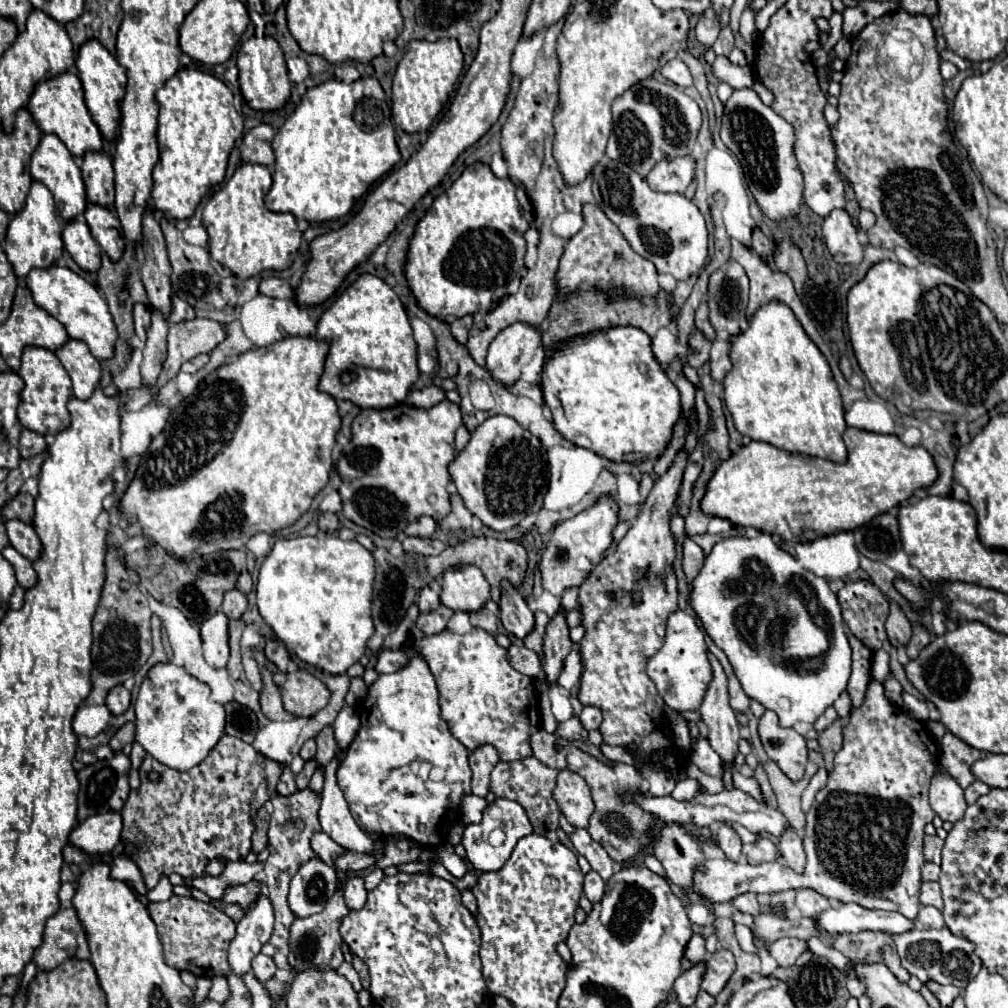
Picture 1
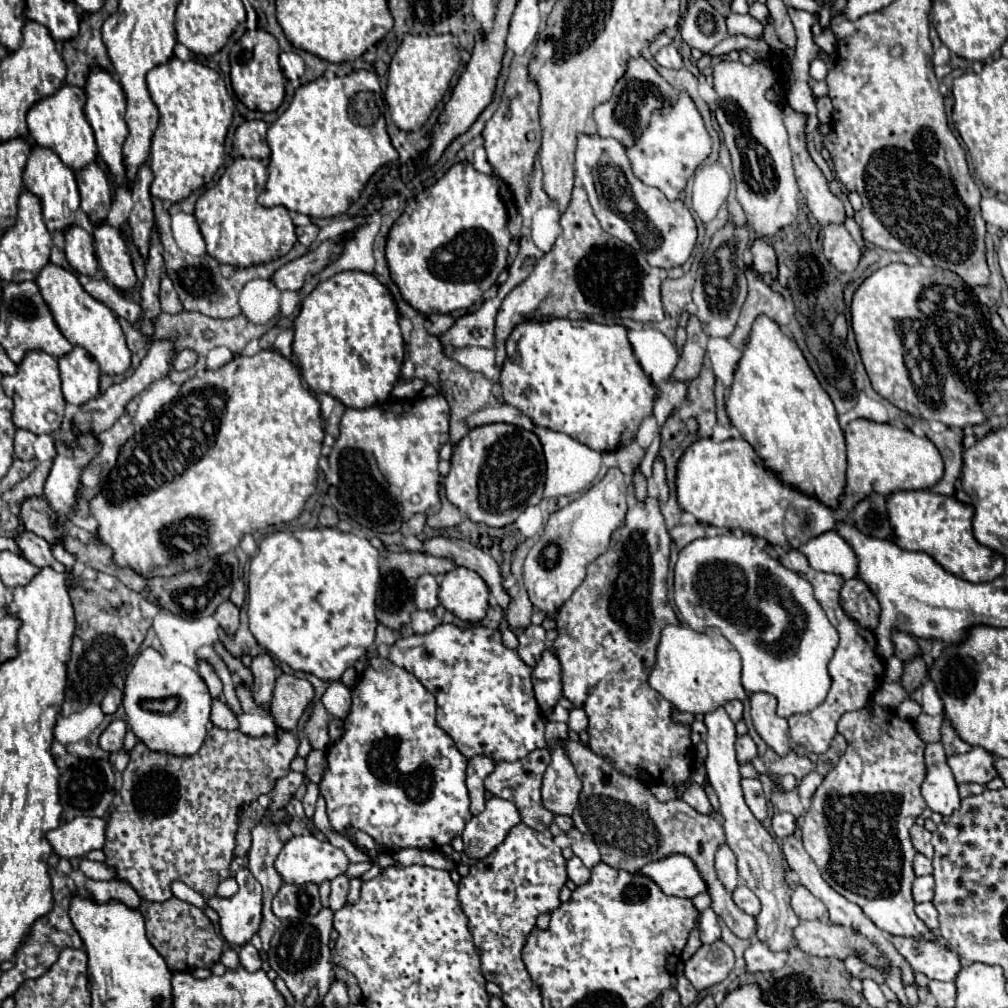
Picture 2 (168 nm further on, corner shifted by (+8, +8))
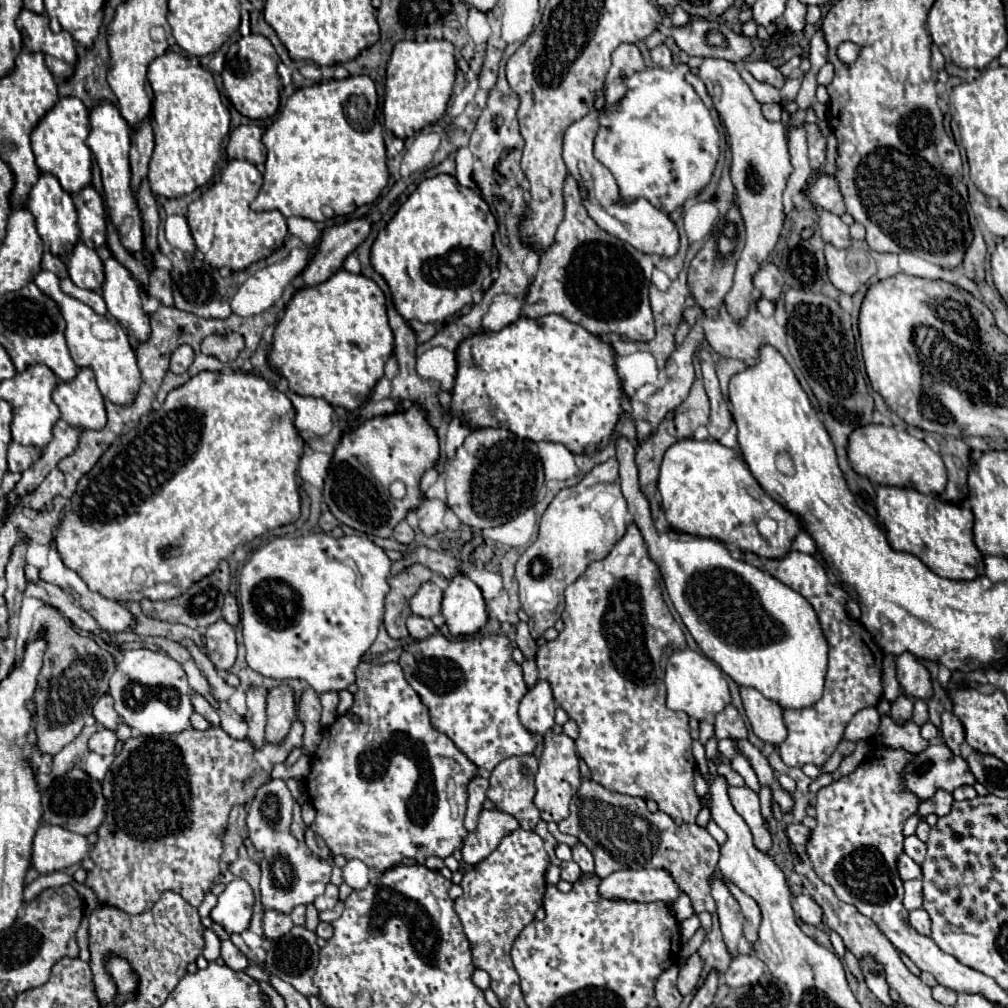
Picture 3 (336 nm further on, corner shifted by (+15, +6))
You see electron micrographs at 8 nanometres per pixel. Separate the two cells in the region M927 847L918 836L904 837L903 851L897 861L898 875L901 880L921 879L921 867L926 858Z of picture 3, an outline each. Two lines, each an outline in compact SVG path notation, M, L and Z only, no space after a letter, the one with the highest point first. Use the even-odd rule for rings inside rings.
M911 835L904 837L903 852L905 852L907 856L910 856L910 858L918 864L918 867L922 867L922 864L926 858L927 847L925 842L918 839L918 836Z
M903 851L899 854L897 870L898 875L903 881L922 878L921 867L918 867L918 864Z

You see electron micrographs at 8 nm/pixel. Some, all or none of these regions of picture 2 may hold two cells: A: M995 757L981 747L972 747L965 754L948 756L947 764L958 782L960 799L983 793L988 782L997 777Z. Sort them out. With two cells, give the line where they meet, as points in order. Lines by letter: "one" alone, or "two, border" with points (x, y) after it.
A: two, border (958, 783), (974, 781), (985, 785)

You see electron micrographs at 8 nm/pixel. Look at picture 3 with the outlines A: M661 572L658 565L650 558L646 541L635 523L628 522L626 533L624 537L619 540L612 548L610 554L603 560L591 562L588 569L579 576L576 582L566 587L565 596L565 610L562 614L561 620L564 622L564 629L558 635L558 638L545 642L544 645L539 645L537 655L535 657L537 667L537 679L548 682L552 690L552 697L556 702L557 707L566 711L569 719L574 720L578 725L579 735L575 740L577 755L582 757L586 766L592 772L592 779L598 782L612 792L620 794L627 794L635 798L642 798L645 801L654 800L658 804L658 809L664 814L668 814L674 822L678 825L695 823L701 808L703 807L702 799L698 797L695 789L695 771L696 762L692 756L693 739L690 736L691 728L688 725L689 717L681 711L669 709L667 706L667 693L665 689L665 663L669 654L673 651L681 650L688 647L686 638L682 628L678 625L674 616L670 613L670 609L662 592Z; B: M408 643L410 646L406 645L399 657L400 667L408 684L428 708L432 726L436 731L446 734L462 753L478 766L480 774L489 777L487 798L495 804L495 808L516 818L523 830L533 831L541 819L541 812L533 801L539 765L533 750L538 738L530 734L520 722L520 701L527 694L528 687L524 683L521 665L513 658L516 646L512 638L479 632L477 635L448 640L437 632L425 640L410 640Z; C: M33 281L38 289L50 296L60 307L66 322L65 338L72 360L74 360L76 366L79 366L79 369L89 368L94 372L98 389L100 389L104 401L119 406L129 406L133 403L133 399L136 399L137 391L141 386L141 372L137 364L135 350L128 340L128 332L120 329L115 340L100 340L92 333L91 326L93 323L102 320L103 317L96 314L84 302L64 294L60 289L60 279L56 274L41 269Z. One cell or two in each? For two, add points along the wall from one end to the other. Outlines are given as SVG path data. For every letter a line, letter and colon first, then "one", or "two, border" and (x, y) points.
A: one
B: two, border (532, 755), (510, 755), (488, 776)
C: one

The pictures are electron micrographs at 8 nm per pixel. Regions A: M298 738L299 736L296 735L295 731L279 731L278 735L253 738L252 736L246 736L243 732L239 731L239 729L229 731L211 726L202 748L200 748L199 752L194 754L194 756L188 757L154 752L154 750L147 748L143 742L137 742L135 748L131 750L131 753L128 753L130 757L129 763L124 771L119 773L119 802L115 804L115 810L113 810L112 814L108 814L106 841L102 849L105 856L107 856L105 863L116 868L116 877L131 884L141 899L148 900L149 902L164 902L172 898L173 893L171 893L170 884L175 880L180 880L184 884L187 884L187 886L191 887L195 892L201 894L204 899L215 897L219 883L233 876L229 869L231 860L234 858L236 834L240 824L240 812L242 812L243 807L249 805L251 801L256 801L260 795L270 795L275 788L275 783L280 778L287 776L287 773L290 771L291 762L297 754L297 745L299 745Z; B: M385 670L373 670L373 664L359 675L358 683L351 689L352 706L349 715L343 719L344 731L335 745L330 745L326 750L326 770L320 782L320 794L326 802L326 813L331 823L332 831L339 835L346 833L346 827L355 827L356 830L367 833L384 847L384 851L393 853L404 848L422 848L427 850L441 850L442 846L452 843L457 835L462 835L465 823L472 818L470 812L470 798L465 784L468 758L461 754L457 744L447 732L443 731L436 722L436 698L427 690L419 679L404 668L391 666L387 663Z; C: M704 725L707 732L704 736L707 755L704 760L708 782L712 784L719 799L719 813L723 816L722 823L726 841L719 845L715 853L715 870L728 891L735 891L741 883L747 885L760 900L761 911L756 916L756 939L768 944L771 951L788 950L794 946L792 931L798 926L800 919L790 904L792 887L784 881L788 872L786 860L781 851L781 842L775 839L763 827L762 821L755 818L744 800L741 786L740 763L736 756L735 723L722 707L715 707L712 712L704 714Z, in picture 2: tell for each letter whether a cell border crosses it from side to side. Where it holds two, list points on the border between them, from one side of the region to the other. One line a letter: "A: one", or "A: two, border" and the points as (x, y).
A: one
B: one
C: two, border (726, 841), (734, 853), (737, 875), (742, 882)

